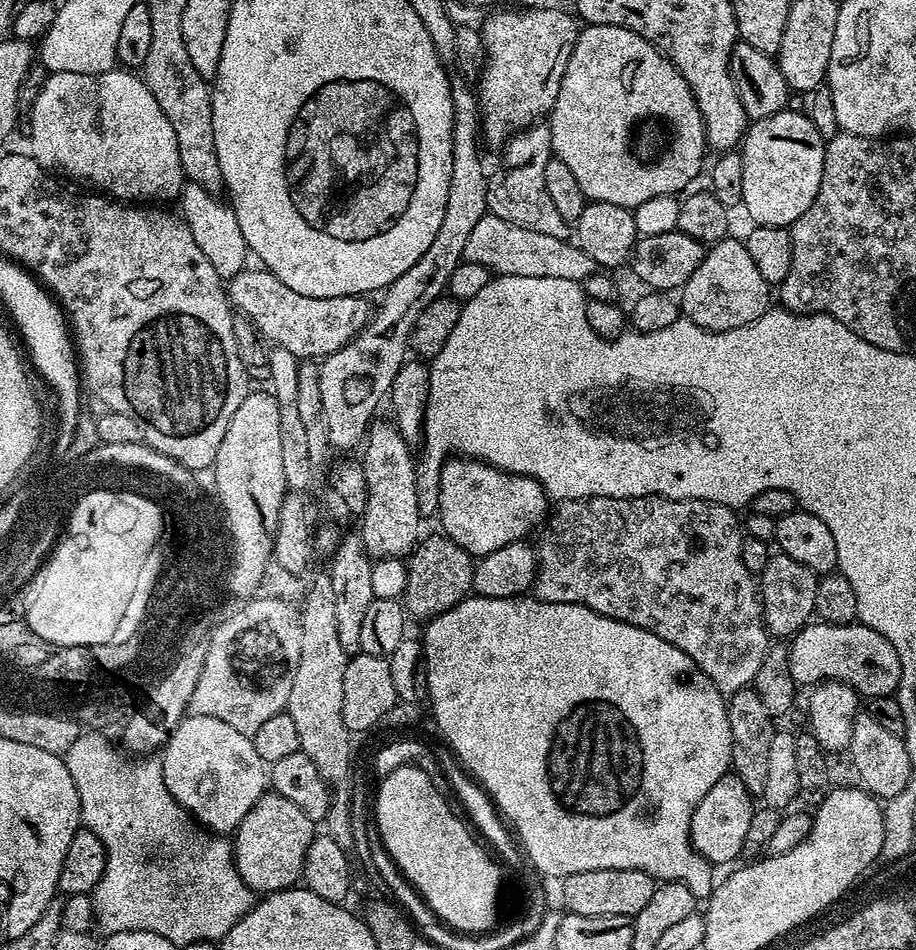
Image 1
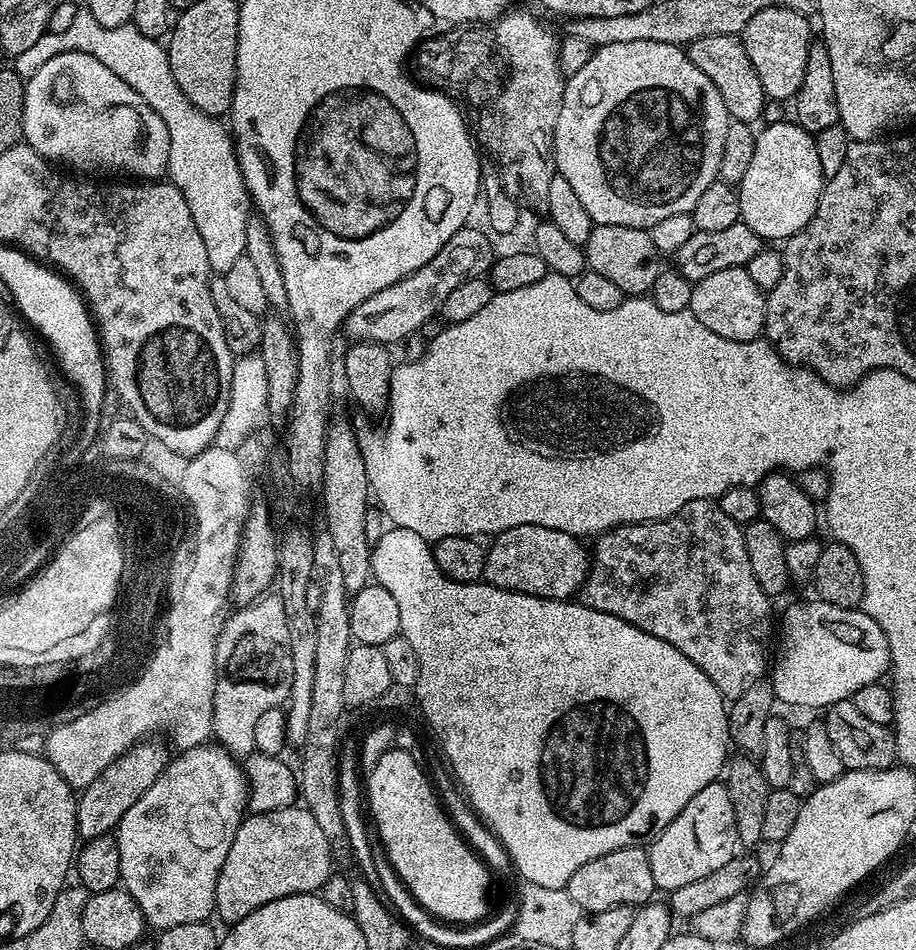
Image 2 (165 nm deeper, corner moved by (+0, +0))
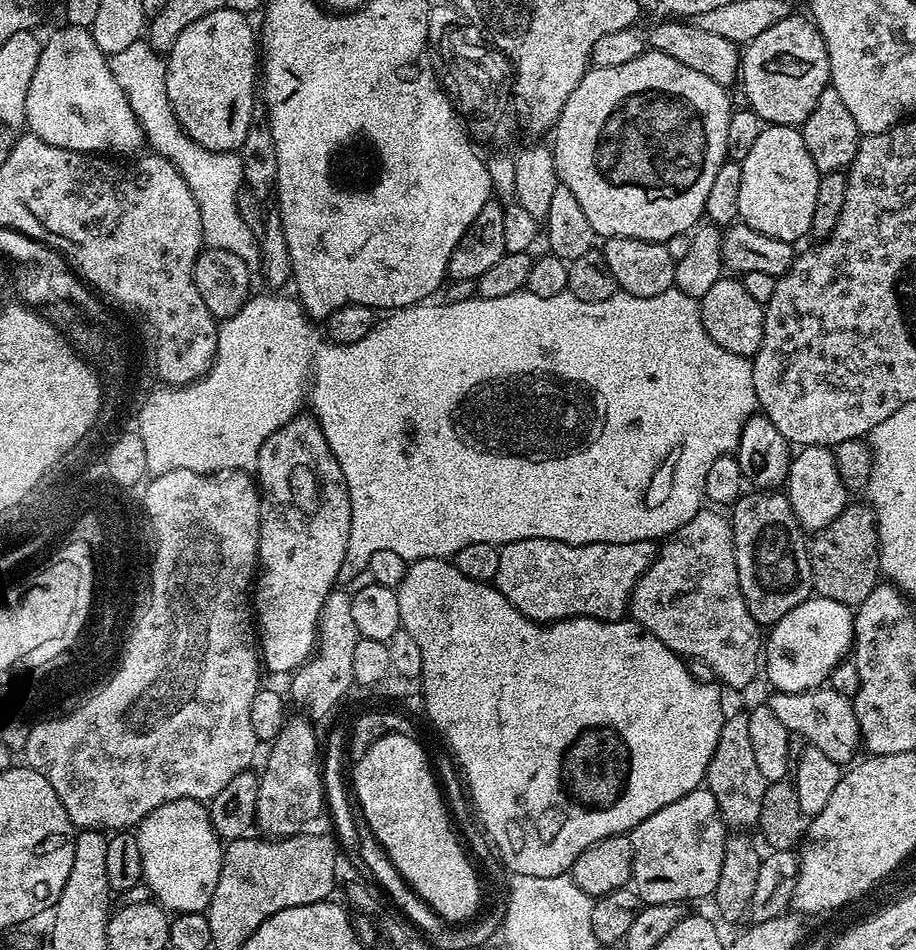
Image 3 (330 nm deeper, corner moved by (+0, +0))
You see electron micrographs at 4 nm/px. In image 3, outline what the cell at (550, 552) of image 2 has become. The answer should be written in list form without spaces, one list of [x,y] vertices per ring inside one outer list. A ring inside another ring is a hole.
[[[526,538],[518,542],[510,542],[500,548],[498,574],[494,586],[506,598],[506,602],[510,602],[528,620],[551,622],[554,620],[569,620],[575,616],[589,616],[595,620],[619,620],[628,612],[628,599],[632,597],[632,591],[638,582],[638,578],[642,578],[642,574],[652,565],[657,555],[657,545],[651,540],[639,540],[638,542],[626,542],[625,544],[615,544],[614,542],[606,542],[605,544],[567,544],[550,538]]]

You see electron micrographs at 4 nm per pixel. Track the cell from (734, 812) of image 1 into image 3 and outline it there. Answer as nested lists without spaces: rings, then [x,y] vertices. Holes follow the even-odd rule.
[[[701,786],[678,798],[678,802],[670,802],[670,806],[662,806],[650,818],[638,822],[631,833],[634,846],[634,866],[632,867],[631,887],[640,895],[641,905],[645,904],[683,904],[688,900],[700,900],[711,897],[718,886],[718,874],[722,874],[722,854],[724,844],[728,841],[724,819],[720,817],[718,802],[708,787]]]

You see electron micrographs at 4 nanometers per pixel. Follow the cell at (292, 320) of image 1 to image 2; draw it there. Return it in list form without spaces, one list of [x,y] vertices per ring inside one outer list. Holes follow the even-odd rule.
[[[467,227],[459,228],[452,234],[452,237],[442,250],[438,250],[438,254],[434,254],[434,258],[430,258],[430,262],[426,262],[426,266],[422,266],[418,270],[414,270],[406,278],[402,278],[398,282],[394,282],[394,286],[386,286],[380,288],[378,294],[370,294],[370,298],[366,298],[366,302],[362,302],[362,306],[354,306],[354,310],[348,313],[347,320],[343,321],[342,328],[346,333],[348,331],[348,340],[359,342],[361,340],[369,340],[371,344],[383,344],[385,346],[393,346],[399,340],[404,340],[407,336],[416,336],[420,327],[428,318],[437,315],[441,311],[444,301],[462,282],[466,282],[472,277],[479,277],[481,274],[487,273],[492,266],[494,257],[491,252],[490,242],[487,240],[487,234],[482,230],[474,230]]]

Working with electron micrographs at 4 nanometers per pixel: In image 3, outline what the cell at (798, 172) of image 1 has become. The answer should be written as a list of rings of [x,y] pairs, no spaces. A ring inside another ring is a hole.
[[[770,124],[758,134],[754,147],[746,158],[739,161],[742,170],[742,190],[738,190],[739,219],[754,230],[770,238],[797,242],[810,233],[810,222],[814,218],[814,198],[818,198],[818,182],[822,173],[814,166],[810,150],[806,150],[803,131],[791,124]]]

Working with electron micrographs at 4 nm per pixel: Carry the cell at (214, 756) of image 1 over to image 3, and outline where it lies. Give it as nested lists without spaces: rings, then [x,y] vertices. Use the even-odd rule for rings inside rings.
[[[175,800],[158,806],[135,829],[138,850],[142,850],[143,883],[152,891],[151,899],[172,914],[204,912],[214,896],[223,866],[225,845],[208,817],[208,809],[199,800]]]

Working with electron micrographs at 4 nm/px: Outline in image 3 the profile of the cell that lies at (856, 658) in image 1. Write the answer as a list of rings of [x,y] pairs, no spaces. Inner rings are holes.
[[[819,594],[808,597],[802,606],[794,606],[786,618],[771,625],[766,632],[766,643],[762,648],[762,672],[769,685],[778,692],[808,692],[811,688],[819,688],[831,677],[832,673],[849,659],[856,642],[853,609],[842,602],[834,602],[834,598],[826,598]]]

